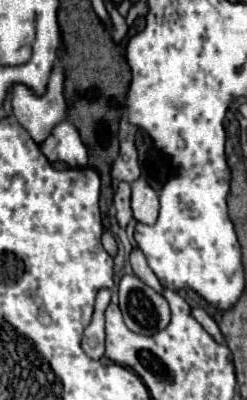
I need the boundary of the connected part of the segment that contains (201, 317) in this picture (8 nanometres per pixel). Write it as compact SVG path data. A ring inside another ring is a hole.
M193 308L191 310L191 314L195 316L195 320L205 328L205 332L209 332L211 336L213 336L213 340L217 340L219 344L223 344L223 336L221 336L221 330L219 330L219 326L215 324L215 320L203 310L203 308Z

